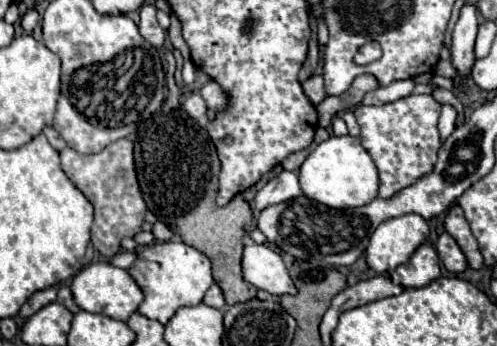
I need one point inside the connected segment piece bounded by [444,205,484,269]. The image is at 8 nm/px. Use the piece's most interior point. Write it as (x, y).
(455, 224)

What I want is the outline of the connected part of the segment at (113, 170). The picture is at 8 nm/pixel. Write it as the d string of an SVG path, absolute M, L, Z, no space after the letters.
M118 139L106 149L94 155L82 155L66 147L60 151L62 169L72 179L72 183L88 197L94 205L94 223L92 223L92 245L104 257L112 259L120 251L120 241L124 237L134 237L142 231L146 201L140 191L136 165L134 165L134 143L130 139Z

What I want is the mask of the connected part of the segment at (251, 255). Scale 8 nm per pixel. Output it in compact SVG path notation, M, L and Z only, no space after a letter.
M248 243L242 255L242 271L244 279L252 283L256 289L264 289L272 295L296 293L296 287L288 275L282 257L268 245Z

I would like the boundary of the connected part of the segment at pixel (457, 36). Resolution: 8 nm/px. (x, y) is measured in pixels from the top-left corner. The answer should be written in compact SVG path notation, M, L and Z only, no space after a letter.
M464 3L460 19L452 33L452 65L466 75L474 63L474 39L478 29L478 9L474 3Z

